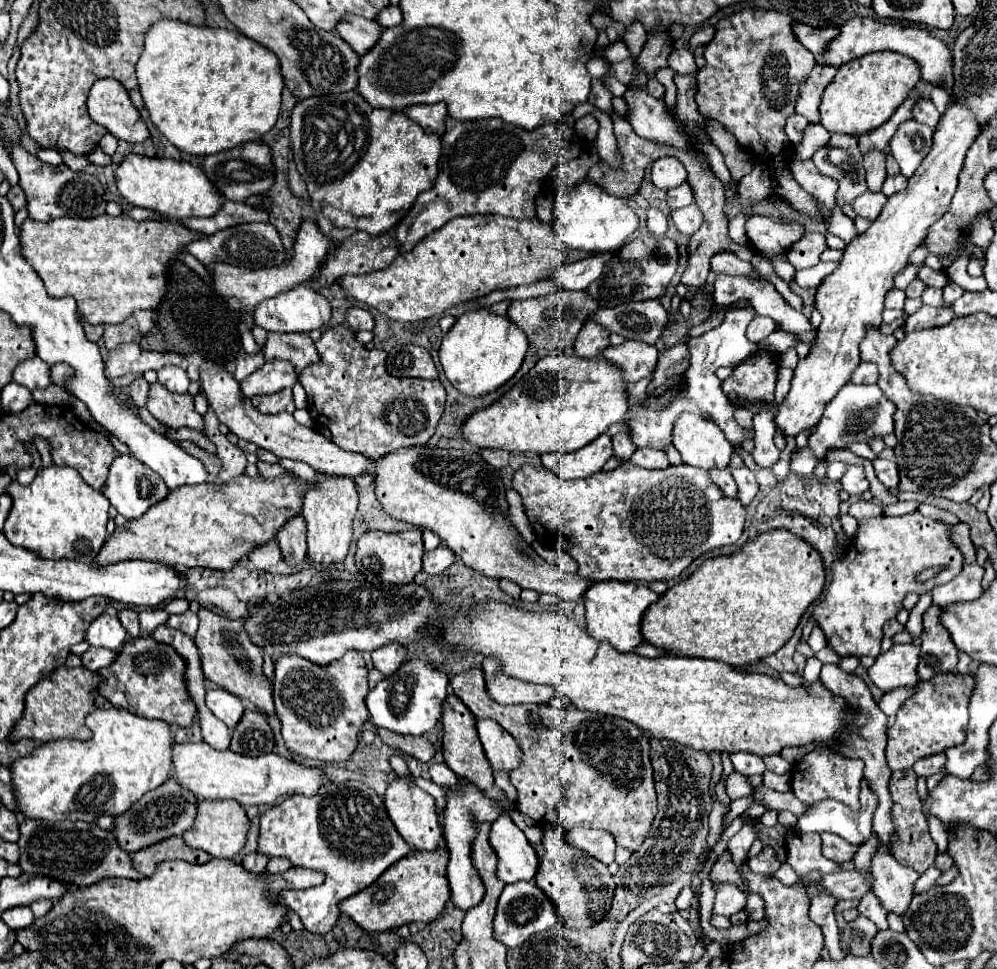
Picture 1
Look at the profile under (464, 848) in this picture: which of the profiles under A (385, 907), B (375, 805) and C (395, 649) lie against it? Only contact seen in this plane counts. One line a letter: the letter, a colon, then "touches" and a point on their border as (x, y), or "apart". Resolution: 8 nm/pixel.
A: touches (445, 871)
B: apart
C: apart

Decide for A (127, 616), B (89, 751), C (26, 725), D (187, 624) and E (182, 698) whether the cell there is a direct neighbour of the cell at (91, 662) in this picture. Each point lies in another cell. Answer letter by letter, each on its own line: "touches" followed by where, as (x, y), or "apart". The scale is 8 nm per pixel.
A: apart
B: apart
C: touches (89, 668)
D: apart
E: touches (115, 658)

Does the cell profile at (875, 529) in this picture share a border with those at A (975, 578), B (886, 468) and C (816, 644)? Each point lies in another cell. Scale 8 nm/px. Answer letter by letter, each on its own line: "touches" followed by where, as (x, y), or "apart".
A: touches (949, 580)
B: apart
C: touches (822, 632)

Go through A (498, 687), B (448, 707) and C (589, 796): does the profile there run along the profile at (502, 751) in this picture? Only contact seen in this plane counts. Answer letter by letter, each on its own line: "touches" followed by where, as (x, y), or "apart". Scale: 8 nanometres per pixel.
A: apart
B: touches (482, 747)
C: touches (511, 735)

